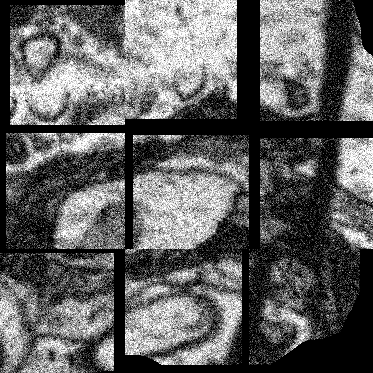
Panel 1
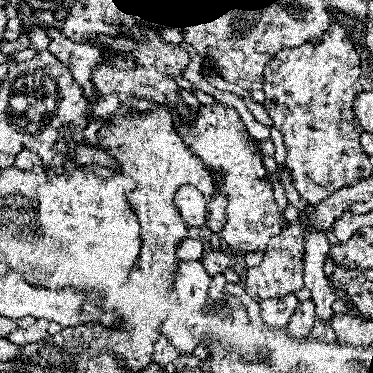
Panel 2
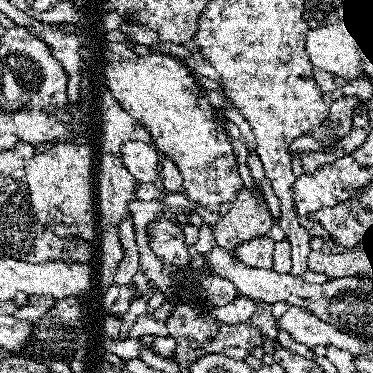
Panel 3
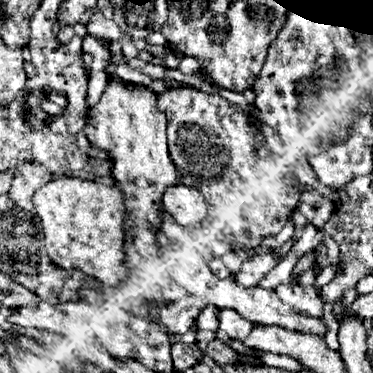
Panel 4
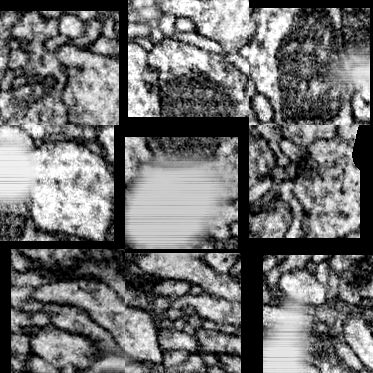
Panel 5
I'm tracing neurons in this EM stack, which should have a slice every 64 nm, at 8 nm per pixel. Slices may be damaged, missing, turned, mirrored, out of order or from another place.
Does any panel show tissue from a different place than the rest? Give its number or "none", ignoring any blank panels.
1

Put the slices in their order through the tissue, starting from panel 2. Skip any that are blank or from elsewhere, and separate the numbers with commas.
2, 3, 4, 5

